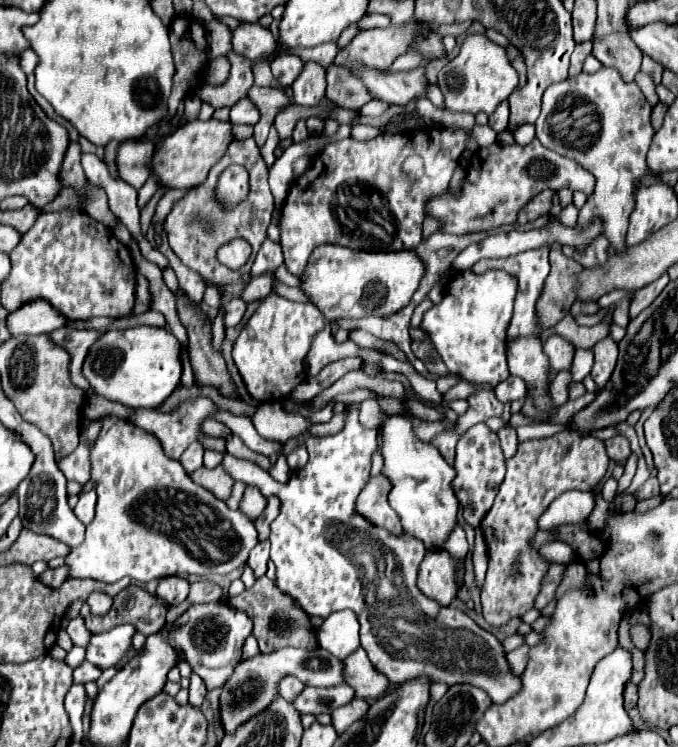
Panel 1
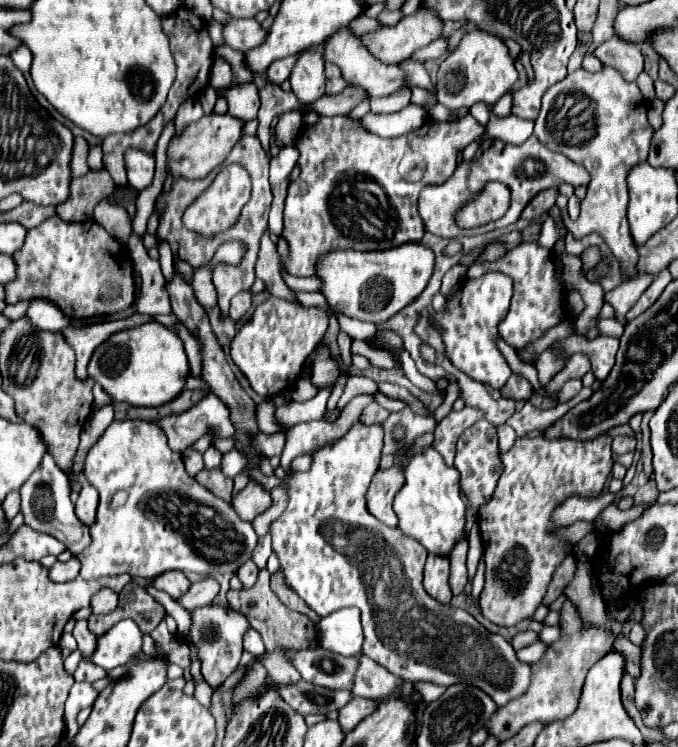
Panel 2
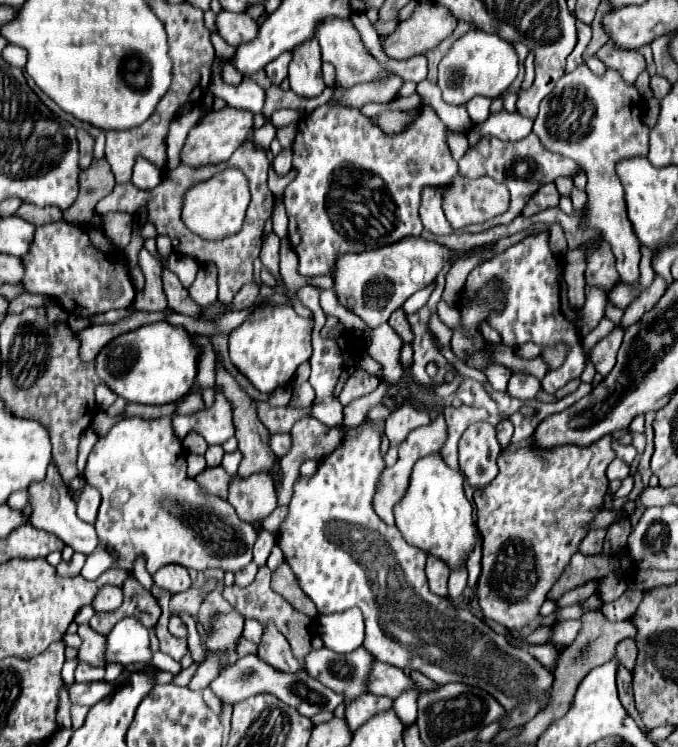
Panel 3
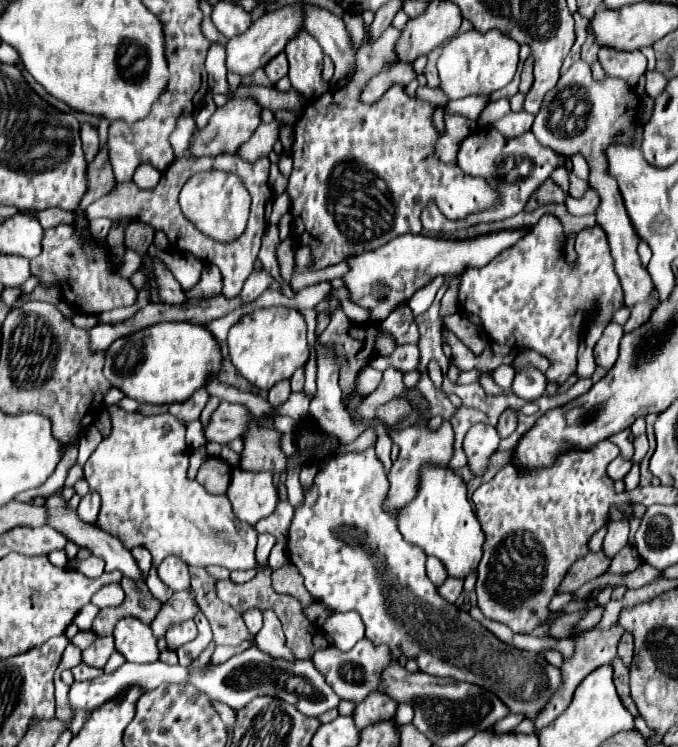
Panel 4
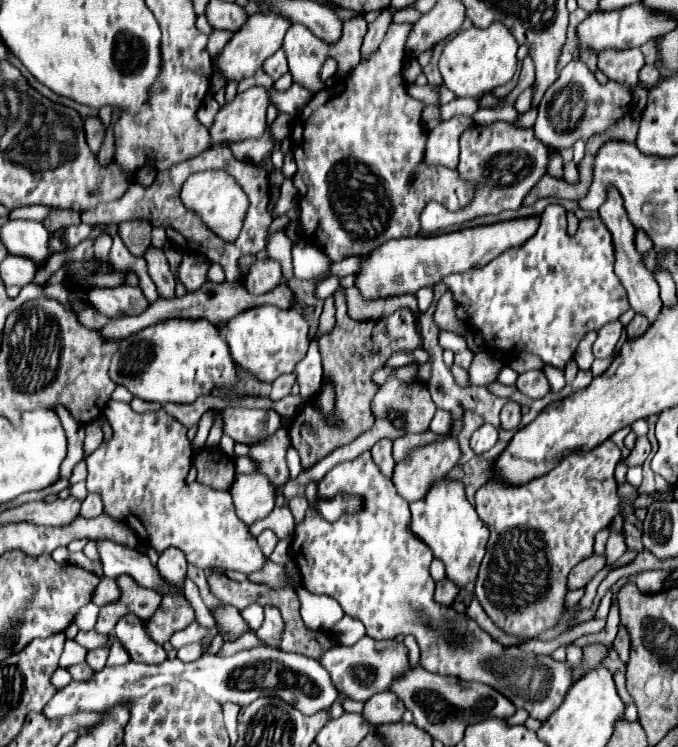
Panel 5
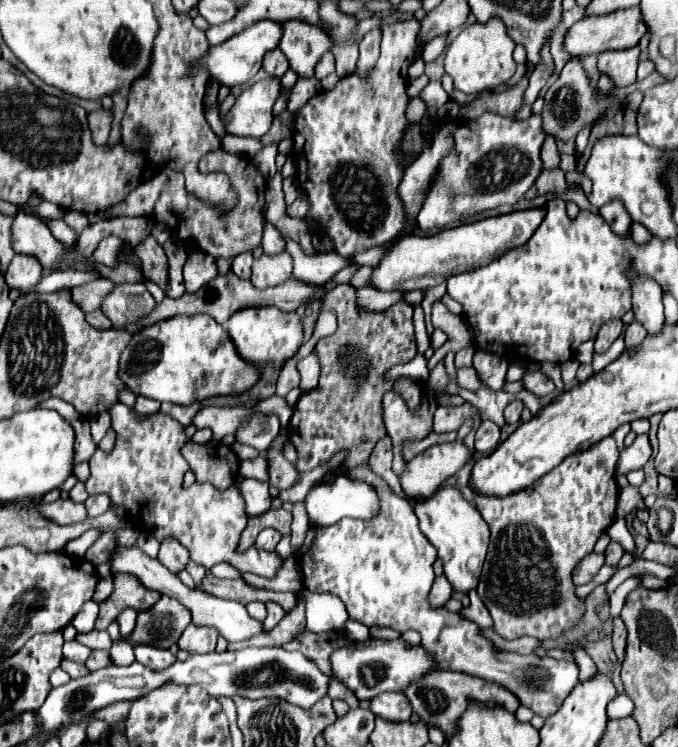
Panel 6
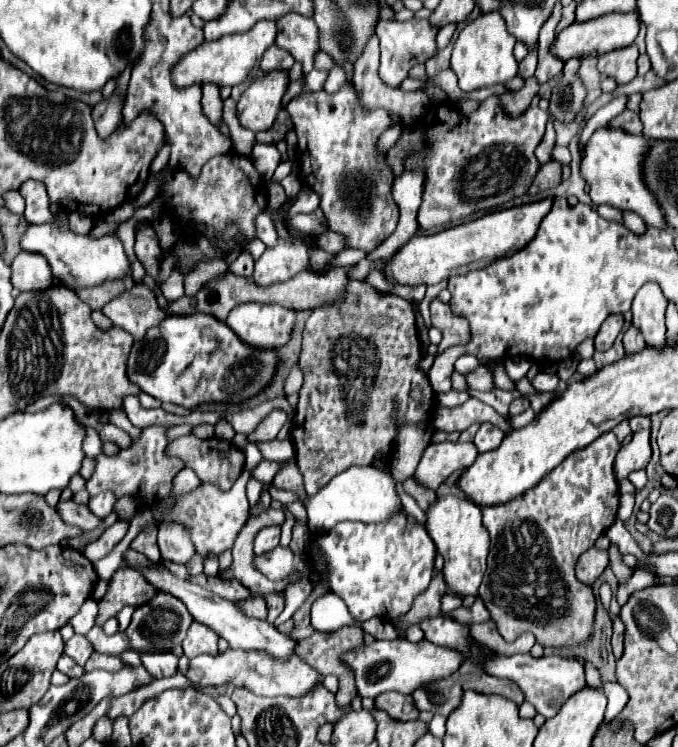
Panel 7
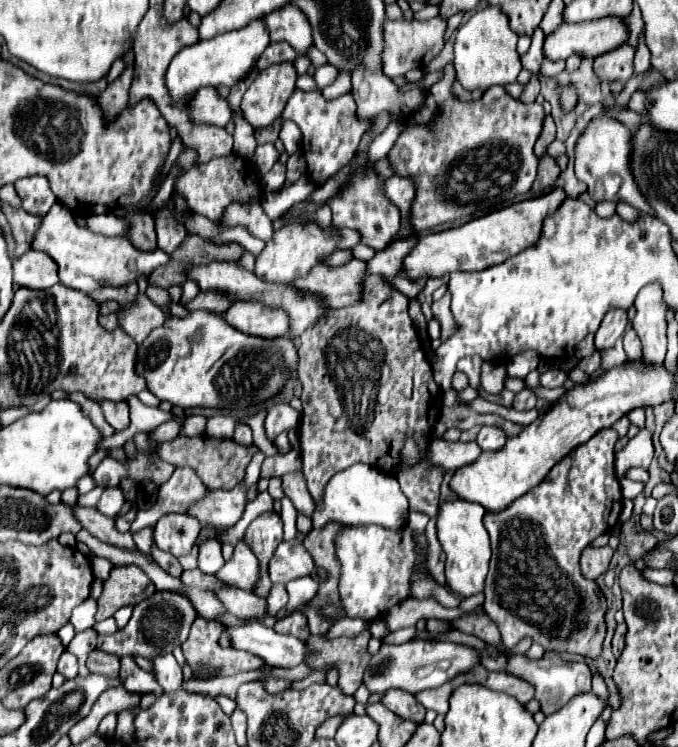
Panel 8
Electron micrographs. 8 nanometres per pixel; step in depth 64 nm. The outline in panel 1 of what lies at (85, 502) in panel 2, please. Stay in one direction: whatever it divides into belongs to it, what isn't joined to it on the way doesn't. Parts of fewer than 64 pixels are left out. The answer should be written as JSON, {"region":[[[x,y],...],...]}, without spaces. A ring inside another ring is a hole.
{"region":[[[90,490],[90,492],[84,492],[74,508],[74,514],[78,516],[78,520],[82,524],[90,524],[94,520],[94,508],[96,508],[96,492]]]}

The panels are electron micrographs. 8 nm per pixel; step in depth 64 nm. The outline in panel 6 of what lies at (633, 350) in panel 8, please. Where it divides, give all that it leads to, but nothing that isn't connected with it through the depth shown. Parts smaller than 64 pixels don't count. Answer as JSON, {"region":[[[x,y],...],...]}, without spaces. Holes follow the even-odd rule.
{"region":[[[634,320],[634,322],[626,328],[626,332],[624,332],[624,342],[626,342],[626,348],[628,348],[628,350],[640,346],[644,338],[646,338],[646,332],[644,332],[642,324],[638,324],[636,320]]]}

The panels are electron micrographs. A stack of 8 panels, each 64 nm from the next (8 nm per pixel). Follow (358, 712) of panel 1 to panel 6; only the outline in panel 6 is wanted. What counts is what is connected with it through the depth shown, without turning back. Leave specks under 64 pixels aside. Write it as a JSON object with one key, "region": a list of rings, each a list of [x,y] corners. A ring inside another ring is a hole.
{"region":[[[384,692],[376,698],[370,700],[370,710],[376,716],[388,718],[392,722],[402,722],[402,720],[410,720],[412,716],[412,706],[410,700],[404,694],[398,692]]]}

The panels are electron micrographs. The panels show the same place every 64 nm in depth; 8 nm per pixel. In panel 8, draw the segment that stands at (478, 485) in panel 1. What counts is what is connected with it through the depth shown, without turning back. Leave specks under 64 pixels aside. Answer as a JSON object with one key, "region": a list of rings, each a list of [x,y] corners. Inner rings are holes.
{"region":[[[482,426],[476,442],[480,444],[480,448],[484,452],[490,452],[490,450],[500,450],[504,444],[506,444],[508,436],[504,434],[502,428],[496,428],[496,426]]]}

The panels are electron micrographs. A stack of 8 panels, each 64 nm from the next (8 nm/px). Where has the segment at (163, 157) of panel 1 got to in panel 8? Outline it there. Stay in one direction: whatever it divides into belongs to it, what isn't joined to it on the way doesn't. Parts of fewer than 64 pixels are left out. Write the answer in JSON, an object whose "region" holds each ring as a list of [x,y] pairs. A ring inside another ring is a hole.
{"region":[[[280,62],[260,70],[240,104],[244,120],[248,120],[254,128],[270,126],[282,114],[288,98],[294,94],[296,80],[298,72],[294,62]]]}

